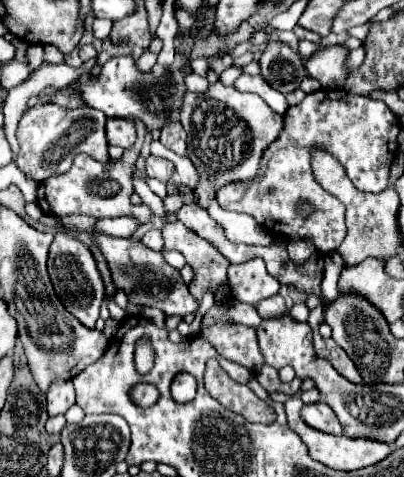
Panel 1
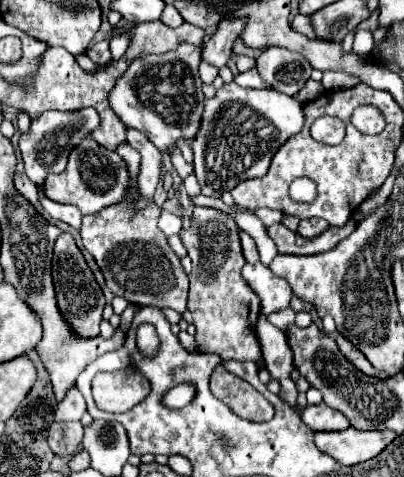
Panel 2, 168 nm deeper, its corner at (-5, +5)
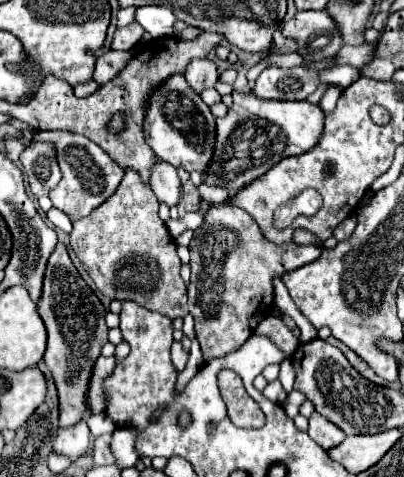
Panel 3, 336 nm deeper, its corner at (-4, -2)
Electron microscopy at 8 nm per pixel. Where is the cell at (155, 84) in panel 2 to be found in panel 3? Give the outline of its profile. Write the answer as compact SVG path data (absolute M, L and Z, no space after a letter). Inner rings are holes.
M174 75L162 87L154 89L146 117L146 141L162 161L184 167L190 173L198 171L204 175L208 171L216 143L216 121L210 107L186 83L184 75Z

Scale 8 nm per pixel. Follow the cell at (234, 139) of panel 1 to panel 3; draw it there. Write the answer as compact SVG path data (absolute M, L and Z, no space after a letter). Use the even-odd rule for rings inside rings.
M232 93L232 97L234 105L228 115L216 121L216 151L206 183L242 189L278 161L310 151L324 133L324 113L308 101L262 101L252 93Z

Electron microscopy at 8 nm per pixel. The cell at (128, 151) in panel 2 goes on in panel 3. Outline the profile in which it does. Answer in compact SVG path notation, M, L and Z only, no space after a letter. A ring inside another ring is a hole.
M126 171L116 193L106 203L98 205L88 217L74 221L74 229L70 233L70 245L78 255L78 259L82 261L86 273L92 277L96 287L106 297L118 301L138 301L142 303L142 307L166 317L188 315L186 285L180 277L180 259L176 255L176 243L168 233L164 221L158 217L158 199L154 199L150 185L138 179L138 173Z

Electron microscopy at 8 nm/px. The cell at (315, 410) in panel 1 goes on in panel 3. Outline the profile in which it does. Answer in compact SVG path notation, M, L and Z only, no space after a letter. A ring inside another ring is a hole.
M316 411L310 415L308 435L326 451L340 445L346 437L342 431L338 431L338 427L334 427L334 423L330 423L328 419L322 419L322 415L318 415Z

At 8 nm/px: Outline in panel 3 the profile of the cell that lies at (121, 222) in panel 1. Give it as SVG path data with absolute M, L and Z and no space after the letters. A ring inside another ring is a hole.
M160 161L154 167L154 175L150 177L150 185L152 185L152 191L156 193L156 197L160 201L164 201L168 207L178 205L182 183L180 183L180 177L176 173L176 167L172 167L166 161Z

